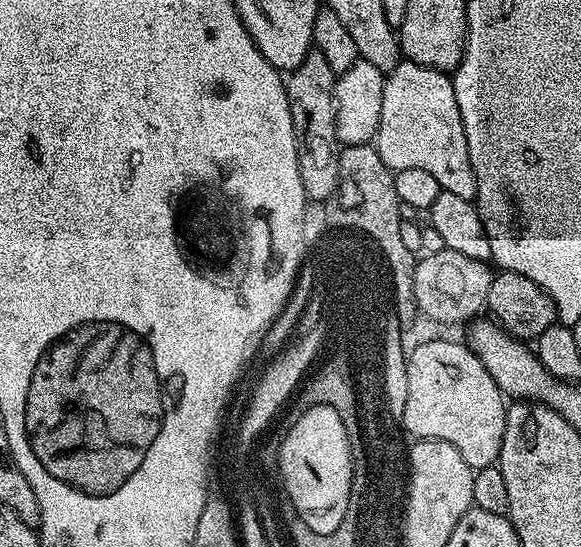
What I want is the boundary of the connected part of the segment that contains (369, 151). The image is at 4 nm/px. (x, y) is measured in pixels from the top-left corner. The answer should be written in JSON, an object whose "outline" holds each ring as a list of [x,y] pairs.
{"outline":[[[366,143],[349,144],[340,151],[339,174],[344,179],[343,208],[347,208],[347,220],[351,220],[351,224],[359,224],[359,228],[371,228],[371,232],[387,244],[387,252],[391,252],[391,264],[395,264],[395,272],[399,272],[399,304],[396,310],[400,320],[408,322],[417,316],[411,277],[415,272],[417,256],[405,250],[405,242],[401,242],[401,205],[395,189],[395,173],[385,166],[385,162],[381,162],[379,151]]]}

